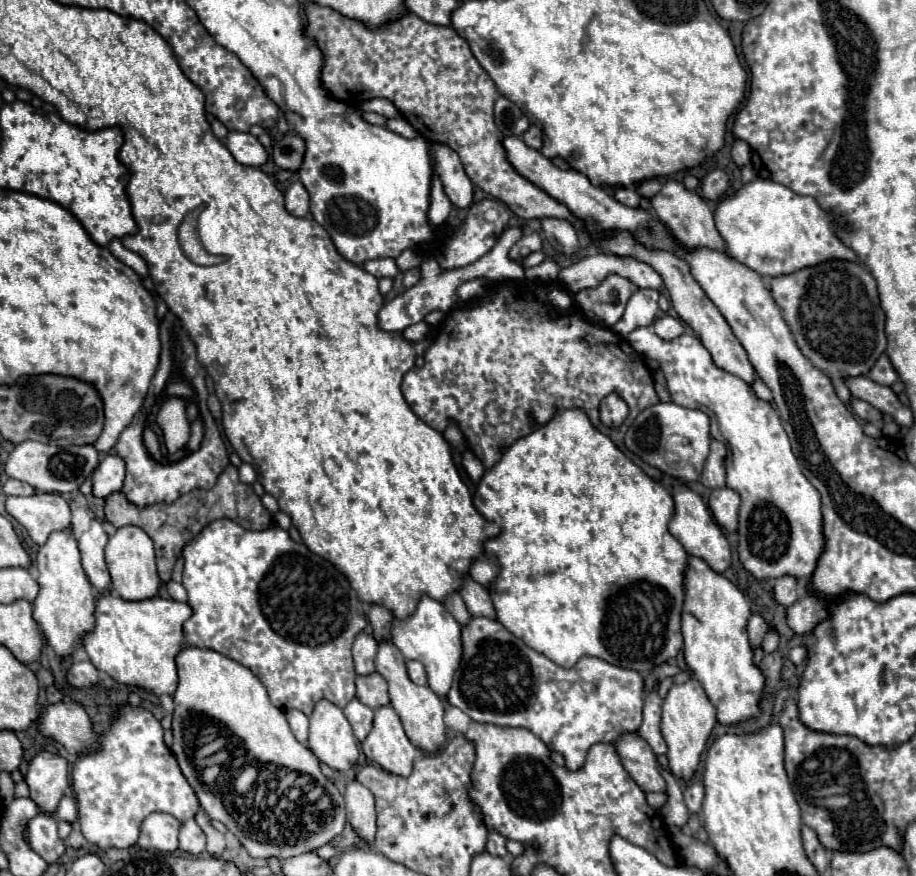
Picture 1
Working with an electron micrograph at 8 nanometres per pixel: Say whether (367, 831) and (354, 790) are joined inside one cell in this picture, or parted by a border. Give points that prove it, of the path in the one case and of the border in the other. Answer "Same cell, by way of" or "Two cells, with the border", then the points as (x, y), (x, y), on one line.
Same cell, by way of (364, 811)

